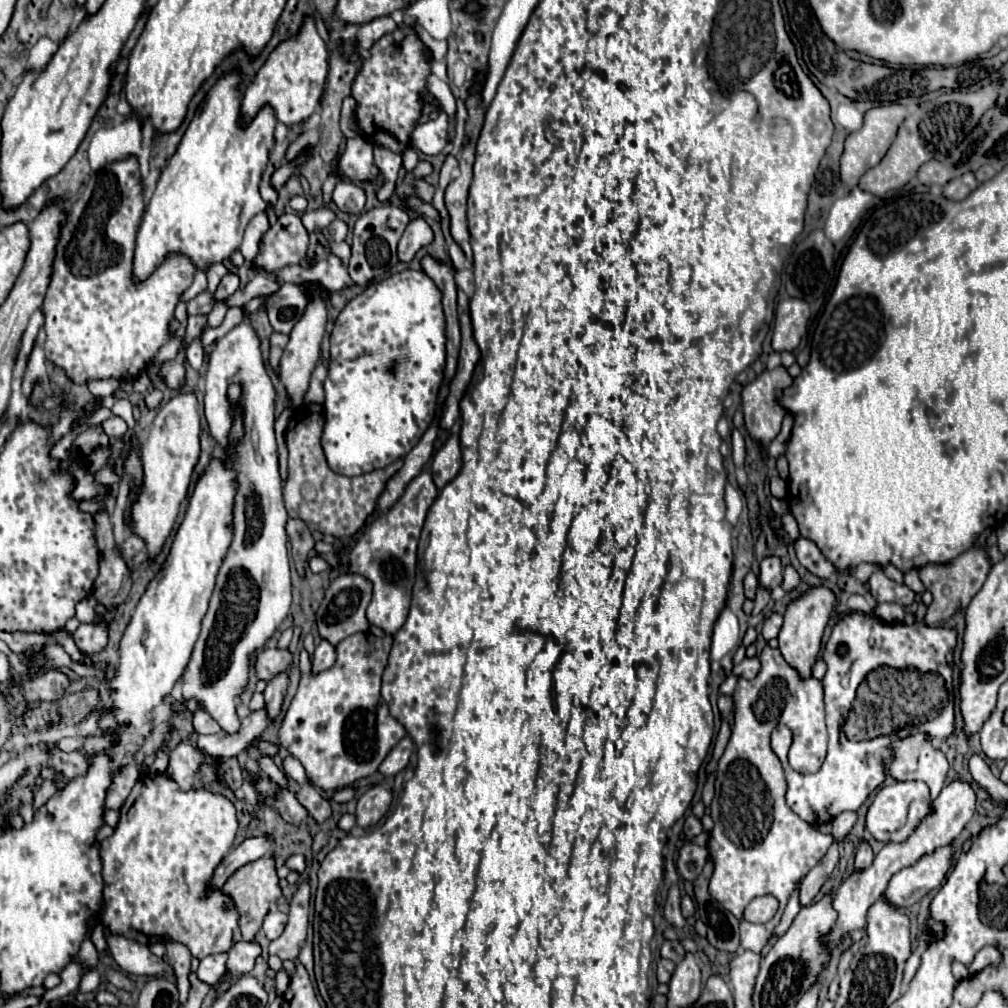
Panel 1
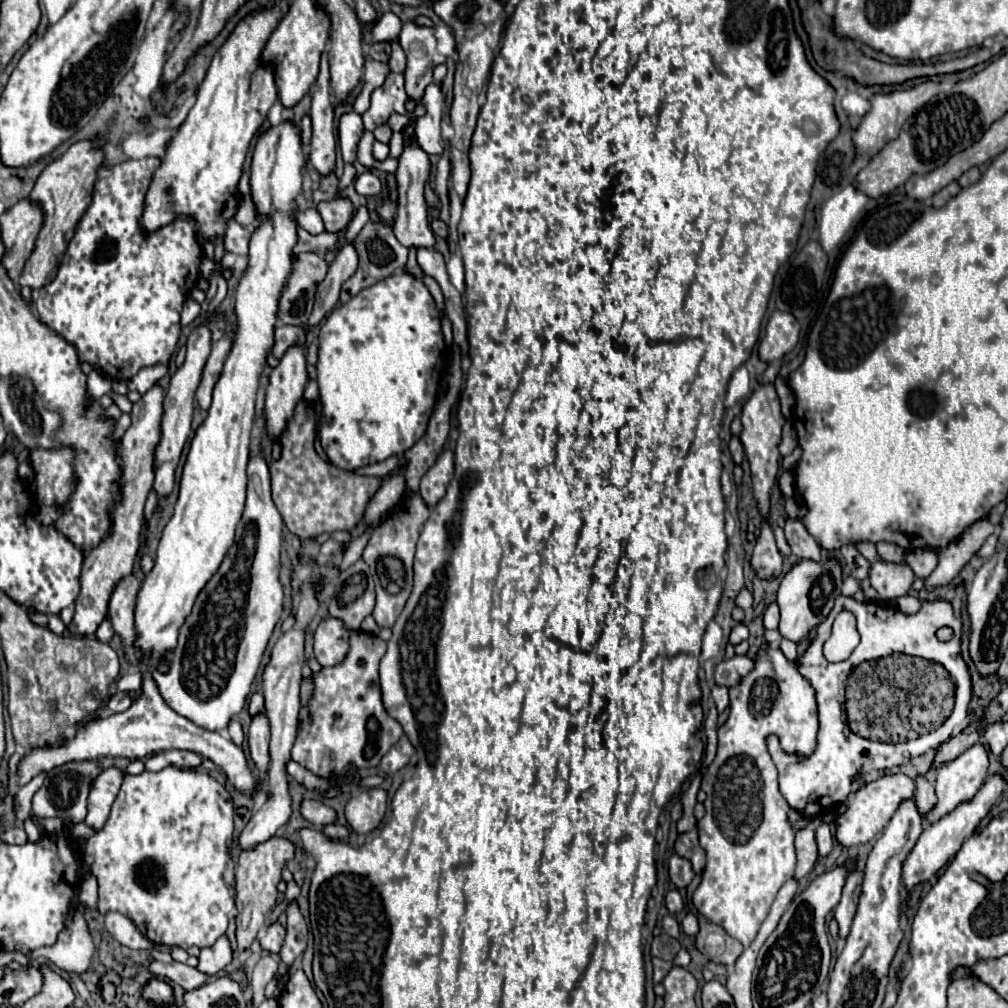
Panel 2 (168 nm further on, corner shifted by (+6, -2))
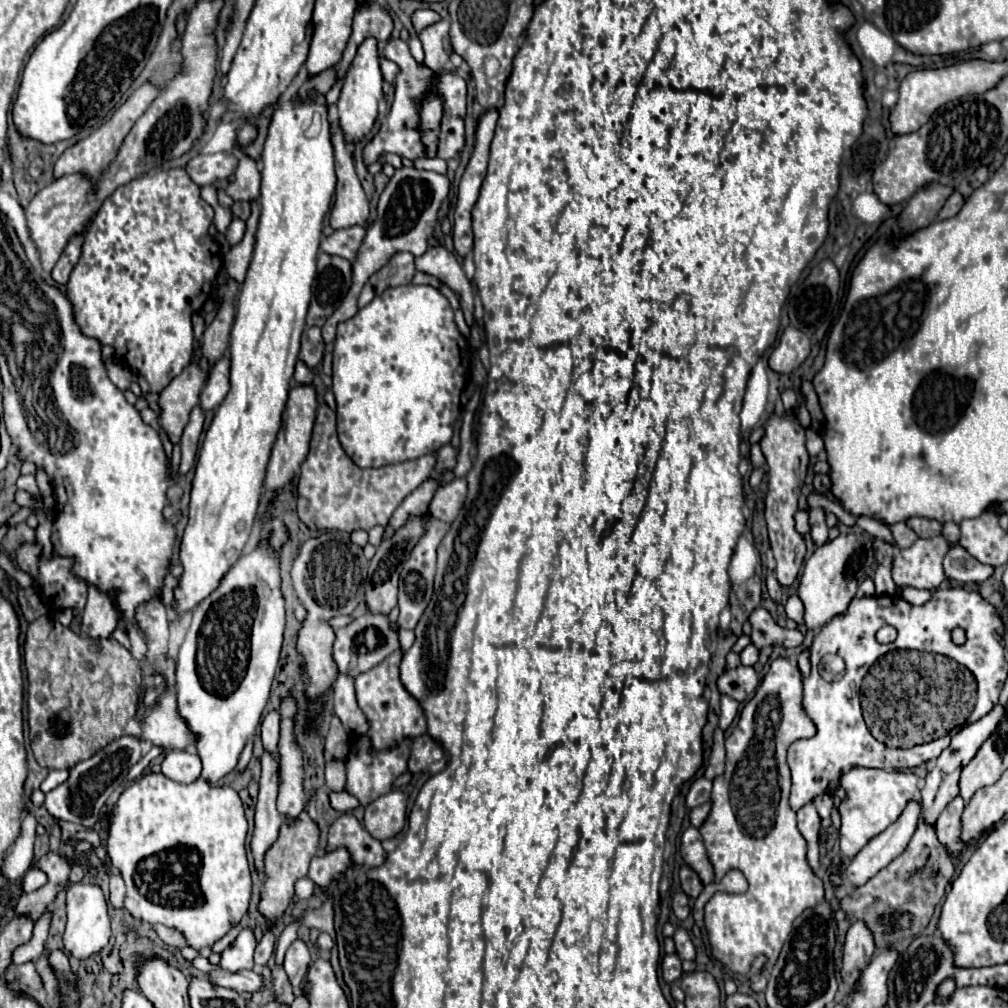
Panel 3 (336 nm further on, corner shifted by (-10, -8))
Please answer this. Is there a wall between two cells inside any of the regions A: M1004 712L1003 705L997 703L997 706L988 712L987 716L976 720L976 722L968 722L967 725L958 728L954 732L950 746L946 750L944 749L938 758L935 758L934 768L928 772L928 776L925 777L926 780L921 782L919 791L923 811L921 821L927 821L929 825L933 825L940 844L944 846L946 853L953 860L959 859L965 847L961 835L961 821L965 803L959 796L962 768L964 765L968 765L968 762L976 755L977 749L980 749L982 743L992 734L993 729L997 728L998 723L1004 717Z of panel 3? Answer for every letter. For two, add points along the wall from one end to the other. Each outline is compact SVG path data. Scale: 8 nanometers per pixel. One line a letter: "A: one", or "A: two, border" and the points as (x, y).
A: two, border (958, 796), (939, 813), (934, 820), (934, 824)

